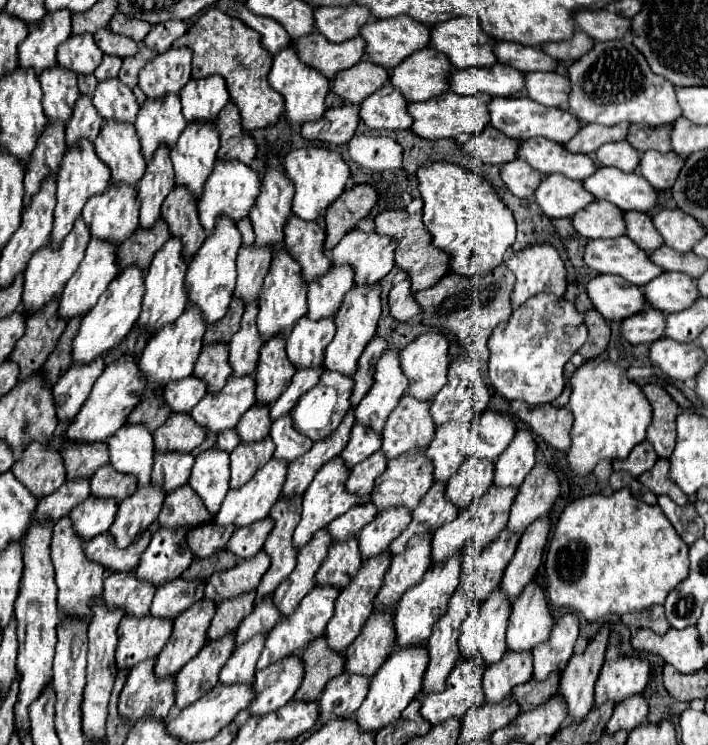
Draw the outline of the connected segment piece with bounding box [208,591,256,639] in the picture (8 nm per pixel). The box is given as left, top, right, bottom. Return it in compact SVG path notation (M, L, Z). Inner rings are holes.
M242 593L234 599L226 599L222 603L218 603L216 615L212 619L210 631L208 631L208 639L218 639L222 635L226 635L228 631L238 629L240 621L254 609L254 593Z

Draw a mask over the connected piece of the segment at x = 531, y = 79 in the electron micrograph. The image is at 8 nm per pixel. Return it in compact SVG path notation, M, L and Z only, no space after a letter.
M528 73L526 91L530 99L542 105L564 107L570 95L570 81L560 73Z

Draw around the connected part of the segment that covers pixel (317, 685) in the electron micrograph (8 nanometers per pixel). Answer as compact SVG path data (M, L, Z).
M318 637L318 641L312 641L302 651L302 659L306 665L306 677L296 691L294 699L298 701L316 701L322 695L322 689L326 687L326 681L340 675L344 671L344 655L330 649L326 643L326 637Z

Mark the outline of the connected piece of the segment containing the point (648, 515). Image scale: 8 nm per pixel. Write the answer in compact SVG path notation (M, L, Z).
M630 489L612 495L588 495L570 503L556 525L544 563L546 593L552 607L566 607L588 621L608 615L624 615L662 605L668 593L688 577L688 545L678 537L658 505L638 501Z

